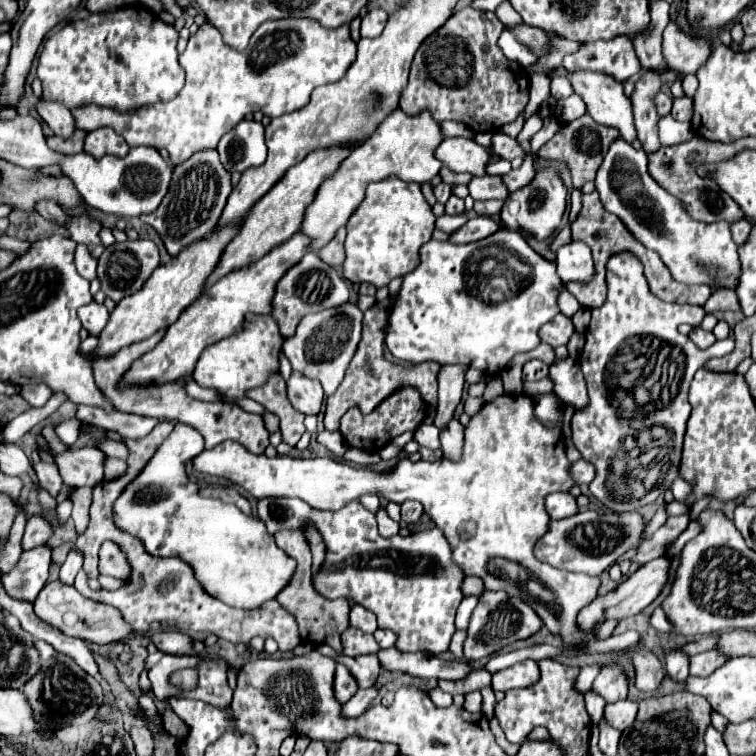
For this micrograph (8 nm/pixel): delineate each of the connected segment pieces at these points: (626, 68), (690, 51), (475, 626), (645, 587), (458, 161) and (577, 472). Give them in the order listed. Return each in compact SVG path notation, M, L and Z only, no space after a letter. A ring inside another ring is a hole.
M615 36L613 40L599 40L593 44L583 44L575 54L565 56L565 70L593 70L613 76L617 82L629 80L633 74L641 72L633 42L627 36Z
M669 22L663 32L663 56L671 70L695 74L711 56L713 44L707 36L689 36L675 22Z
M483 590L483 594L479 596L479 604L473 610L469 626L467 626L467 640L463 642L463 656L467 660L481 660L517 640L525 640L533 636L541 626L543 622L535 614L535 610L531 610L531 606L519 600L517 596L509 596L503 590L497 590L497 592Z
M661 556L661 558L655 558L647 564L643 564L637 572L633 572L627 580L623 580L617 590L609 592L607 596L599 596L593 606L585 606L581 612L579 612L579 624L583 626L583 630L591 630L595 626L595 622L599 620L623 620L623 618L629 618L629 616L635 616L639 614L643 608L647 608L659 594L661 590L665 588L665 584L669 582L669 570L671 570L671 560L667 556Z
M445 138L435 156L453 172L467 172L473 176L485 176L485 168L491 162L491 150L467 138Z
M579 460L579 462L573 464L571 474L573 474L573 478L577 480L579 486L589 486L591 480L595 478L595 466L589 464L589 462L585 462L585 460Z

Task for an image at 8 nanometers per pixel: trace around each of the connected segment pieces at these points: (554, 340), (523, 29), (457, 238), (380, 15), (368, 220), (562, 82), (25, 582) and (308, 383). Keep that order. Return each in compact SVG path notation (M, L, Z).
M557 314L551 322L547 322L545 326L541 326L539 338L541 338L541 342L547 342L549 346L557 348L557 346L567 344L573 332L575 332L575 328L573 328L571 318Z
M523 24L523 26L519 26L519 28L515 28L515 30L511 30L515 36L517 36L517 40L519 42L523 42L525 46L529 46L539 58L543 56L543 52L547 50L547 40L549 40L549 36L555 36L555 34L549 34L549 32L543 32L543 30L539 30L539 28L531 28L531 26L527 26L527 24Z
M477 216L477 218L471 218L463 228L459 228L457 232L453 232L451 238L449 238L449 242L453 242L453 244L477 242L477 240L483 240L483 238L491 236L495 230L499 230L499 224L493 218Z
M375 8L375 10L369 10L363 20L361 20L361 36L379 36L383 32L383 26L387 22L387 12L381 10L381 8Z
M385 178L367 186L367 196L353 218L347 222L345 262L341 276L351 284L369 282L377 288L387 286L393 278L405 276L419 262L419 248L431 240L435 216L427 204L421 184L403 182L401 178Z
M549 70L547 76L549 76L549 80L551 80L551 96L553 96L555 100L561 100L561 98L571 96L571 84L567 82L565 76L559 76L559 74L553 72L553 70Z
M37 546L35 550L23 552L15 568L1 574L3 588L9 596L33 602L47 582L47 568L51 564L51 550Z
M293 372L291 378L287 380L287 398L291 406L295 406L295 410L303 412L305 416L319 414L323 404L323 388L317 380Z

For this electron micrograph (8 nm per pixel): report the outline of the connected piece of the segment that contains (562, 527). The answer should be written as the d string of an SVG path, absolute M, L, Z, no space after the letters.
M583 510L575 518L565 518L563 522L551 522L551 530L535 546L535 556L541 562L547 562L555 568L567 572L583 572L597 576L607 570L617 556L627 554L629 550L639 548L645 536L645 518L639 512L595 512Z

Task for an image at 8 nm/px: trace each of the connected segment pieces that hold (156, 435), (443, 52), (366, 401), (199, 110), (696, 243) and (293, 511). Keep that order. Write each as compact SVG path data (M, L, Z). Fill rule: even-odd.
M159 422L151 434L143 436L143 438L123 438L123 444L129 450L127 456L127 470L123 476L115 478L115 480L101 480L95 488L93 488L93 500L91 500L91 508L89 508L89 526L87 530L81 534L81 542L87 542L87 572L91 578L97 578L97 552L101 542L111 540L115 542L127 556L127 562L131 566L131 574L127 578L127 584L123 588L119 588L117 592L111 590L91 590L87 586L87 576L81 570L75 578L75 588L85 596L95 600L105 602L105 604L115 606L123 619L129 623L135 631L144 632L153 620L161 622L163 628L177 628L177 630L197 630L197 632L211 632L217 634L219 638L225 638L233 644L249 644L249 640L253 636L261 636L261 638L275 638L275 642L279 644L279 650L283 652L291 652L299 642L299 630L297 630L297 622L295 616L291 616L283 606L279 606L277 600L267 600L263 602L259 608L255 610L233 610L231 606L227 608L223 602L217 602L215 598L211 598L201 586L199 582L195 582L195 576L191 574L191 568L185 562L179 562L177 558L151 558L141 546L139 542L135 542L135 538L131 538L129 534L123 534L121 530L115 530L113 518L111 518L111 506L115 502L115 498L119 498L119 494L123 492L123 488L127 486L127 482L131 482L131 478L135 478L135 474L139 474L139 470L149 462L149 458L155 454L155 450L161 446L161 442L171 434L173 424L171 422Z
M463 8L457 10L445 26L441 26L435 34L431 34L423 46L419 46L415 60L411 64L409 84L401 92L399 108L405 114L417 114L419 110L431 108L437 122L443 120L455 120L463 122L475 132L497 132L503 124L513 122L527 106L529 102L529 78L523 66L517 66L515 62L507 60L497 46L499 34L503 32L503 24L495 14L479 12L475 8Z
M385 298L383 302L375 302L363 316L363 336L357 346L357 352L345 372L343 382L339 384L339 390L327 398L327 412L325 412L325 428L327 430L339 430L339 420L349 408L359 408L363 414L371 414L375 406L379 406L385 398L389 398L393 392L411 386L415 388L421 398L427 402L429 408L437 406L437 372L439 364L435 362L423 362L413 368L399 366L385 358L383 352L383 334L387 326L387 308L391 306L391 298Z
M287 18L287 20L271 20L263 22L255 34L249 40L249 46L245 50L235 50L229 44L223 42L219 30L215 30L211 24L205 24L189 38L187 50L179 56L179 62L183 62L183 70L187 74L183 90L169 102L155 102L151 106L143 106L139 110L131 112L117 112L115 108L103 108L103 106L79 106L73 108L71 114L75 118L75 128L91 132L101 126L111 126L117 134L125 138L125 142L133 146L151 146L151 148L167 148L169 162L173 166L179 166L181 162L189 160L195 152L217 148L221 136L235 128L247 114L261 110L269 118L277 118L281 114L293 112L303 108L309 102L311 90L323 84L337 82L343 78L351 62L355 60L357 46L349 36L349 26L341 26L339 30L323 30L323 26L311 22L309 18Z
M617 138L601 168L597 170L595 188L603 206L619 216L625 228L645 248L655 250L663 264L669 268L673 280L683 284L709 284L713 290L735 290L739 284L739 256L737 244L731 238L727 222L707 224L695 222L683 208L679 198L663 190L647 172L647 154L635 150L623 138ZM683 218L683 222L681 222Z
M261 498L257 502L257 516L267 526L269 534L275 534L279 530L305 530L311 524L319 530L327 554L319 574L313 576L313 586L323 598L347 598L371 610L377 616L379 628L389 628L395 632L397 648L401 652L443 654L447 650L451 636L455 634L453 620L457 606L461 604L461 582L465 576L455 570L455 564L451 562L451 548L447 546L447 540L439 528L411 532L409 536L397 534L383 538L377 532L375 514L363 508L359 500L349 502L341 510L325 512L307 506L299 498Z

